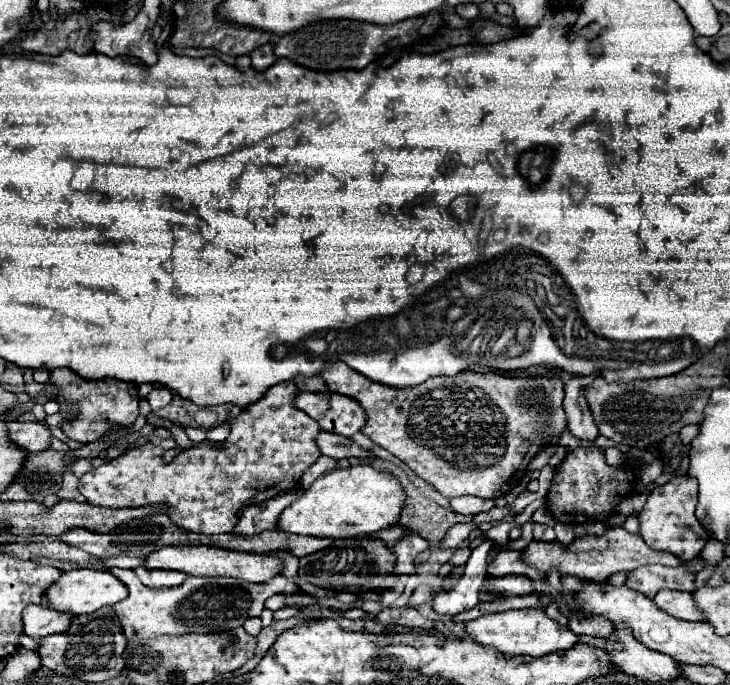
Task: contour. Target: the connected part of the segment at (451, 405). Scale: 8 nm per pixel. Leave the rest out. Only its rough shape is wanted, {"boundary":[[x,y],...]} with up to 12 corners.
{"boundary":[[345,363],[373,443],[445,499],[509,493],[567,427],[557,375],[393,389]]}

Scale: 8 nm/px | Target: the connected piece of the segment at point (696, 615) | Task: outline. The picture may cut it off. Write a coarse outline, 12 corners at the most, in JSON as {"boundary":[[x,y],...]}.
{"boundary":[[685,591],[657,593],[655,603],[673,617],[707,621]]}

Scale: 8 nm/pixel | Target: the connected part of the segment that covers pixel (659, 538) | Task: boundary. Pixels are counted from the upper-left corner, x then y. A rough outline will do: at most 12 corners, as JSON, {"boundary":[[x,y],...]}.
{"boundary":[[697,481],[655,487],[637,515],[643,541],[683,563],[709,535],[695,517]]}

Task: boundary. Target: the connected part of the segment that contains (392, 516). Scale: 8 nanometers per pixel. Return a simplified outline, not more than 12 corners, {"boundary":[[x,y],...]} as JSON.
{"boundary":[[371,465],[317,477],[277,529],[371,535],[399,521],[407,495]]}

